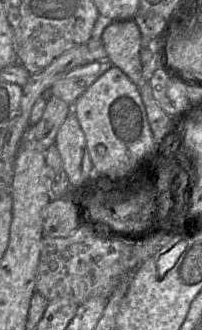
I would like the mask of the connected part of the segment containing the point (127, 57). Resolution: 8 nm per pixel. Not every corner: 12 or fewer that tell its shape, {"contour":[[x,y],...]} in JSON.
{"contour":[[133,19],[113,21],[101,39],[112,65],[143,85],[143,37]]}

